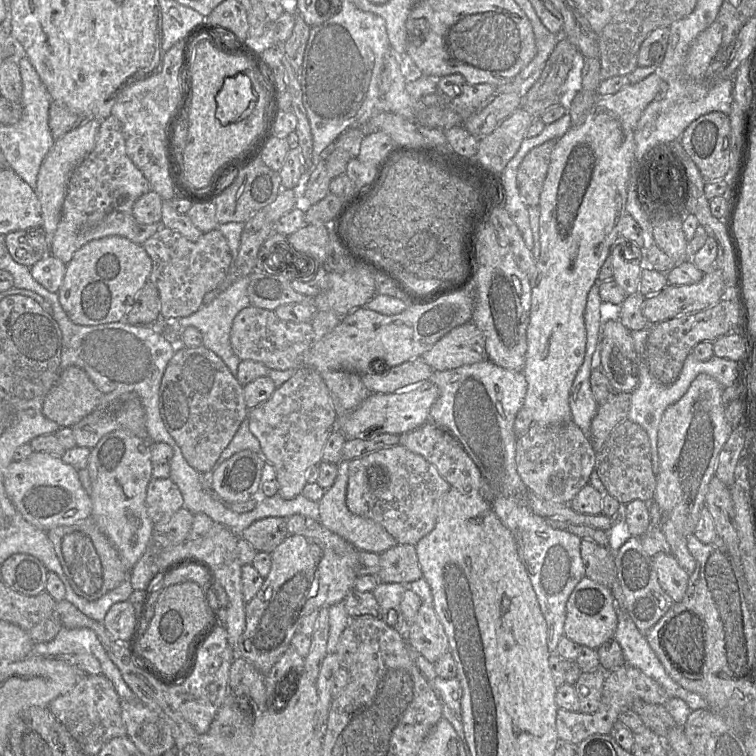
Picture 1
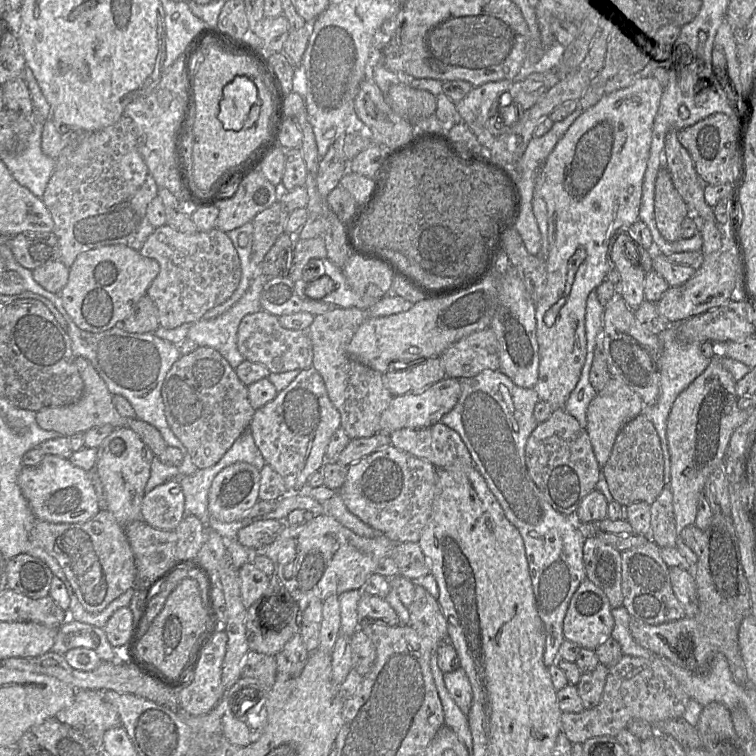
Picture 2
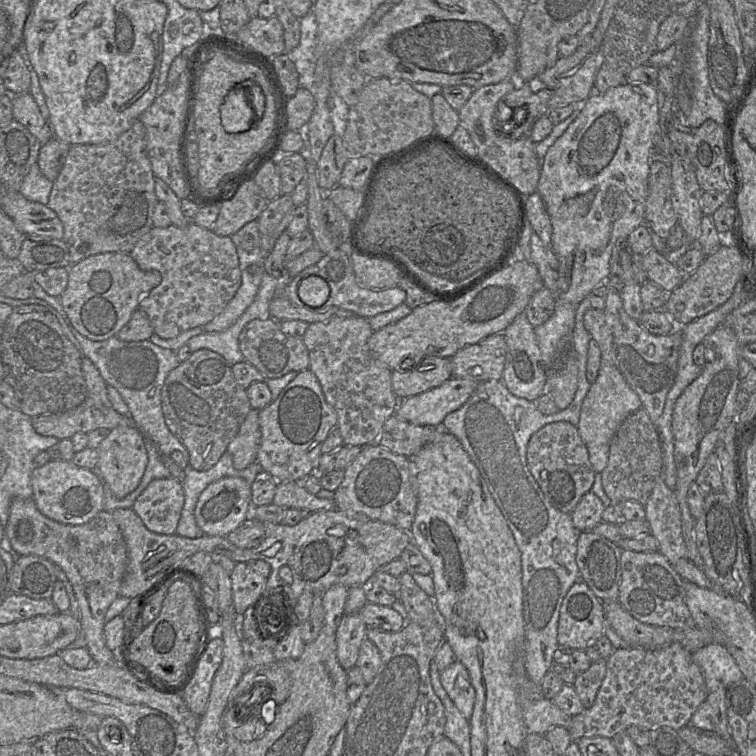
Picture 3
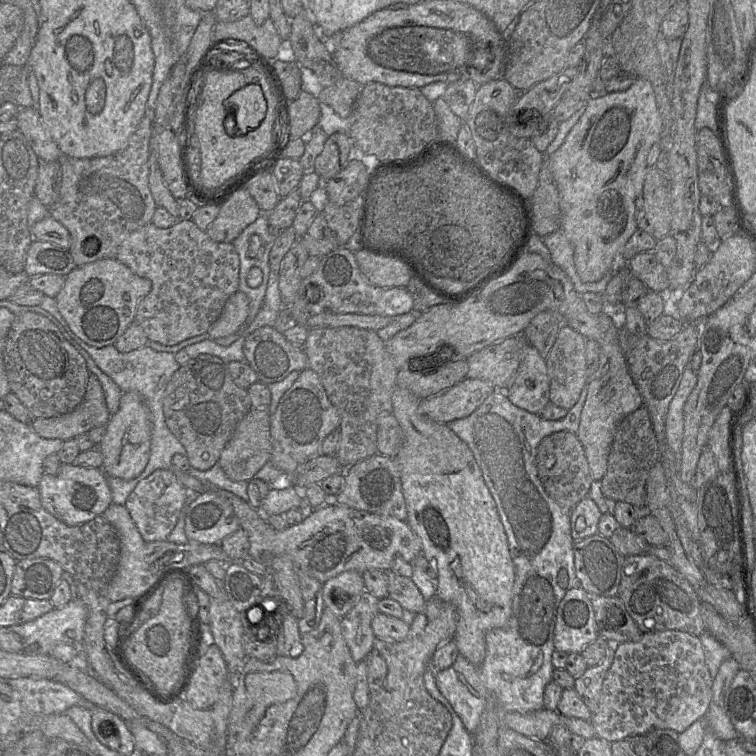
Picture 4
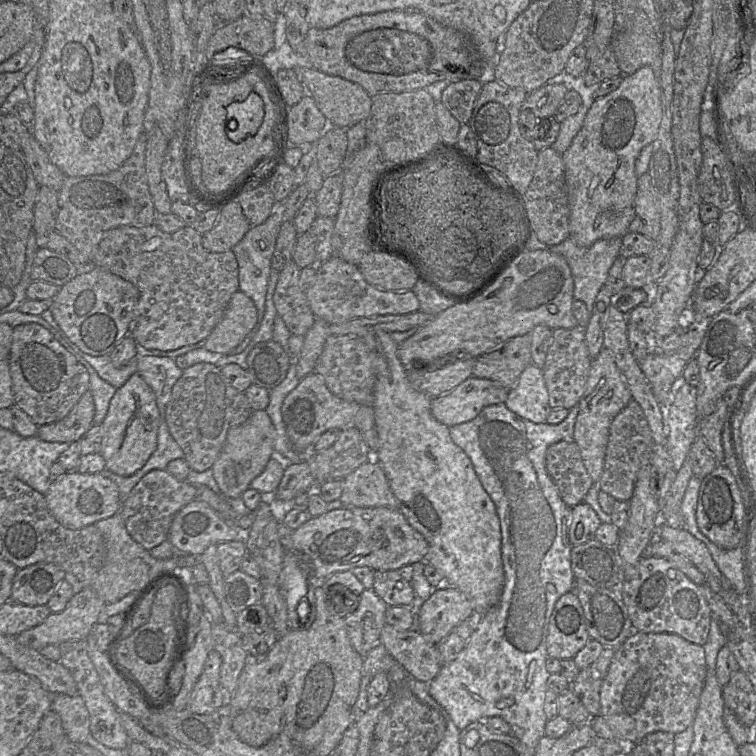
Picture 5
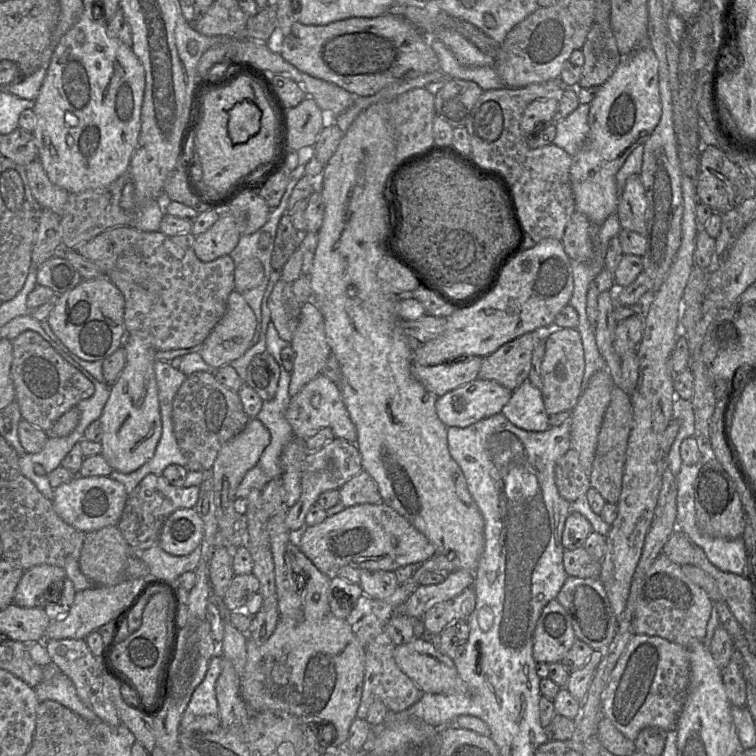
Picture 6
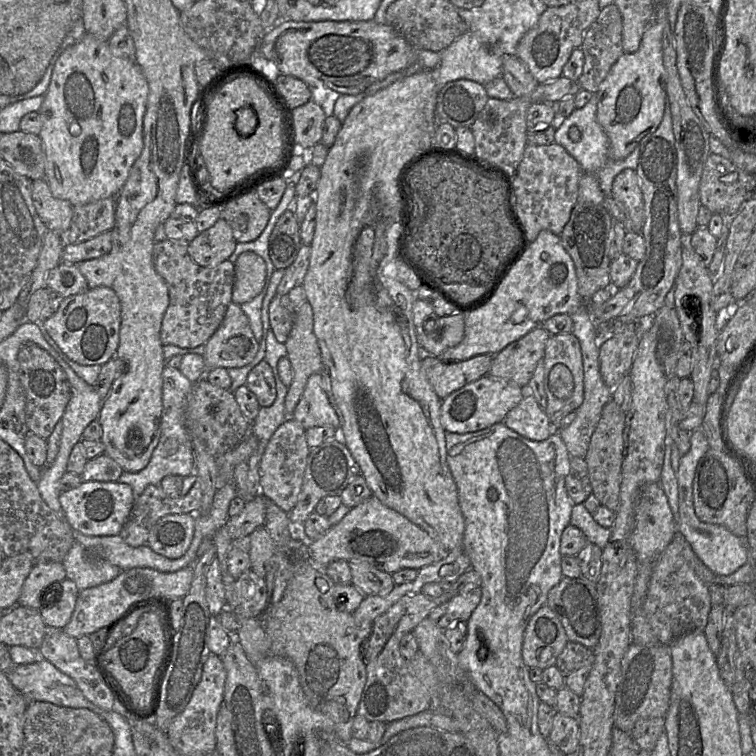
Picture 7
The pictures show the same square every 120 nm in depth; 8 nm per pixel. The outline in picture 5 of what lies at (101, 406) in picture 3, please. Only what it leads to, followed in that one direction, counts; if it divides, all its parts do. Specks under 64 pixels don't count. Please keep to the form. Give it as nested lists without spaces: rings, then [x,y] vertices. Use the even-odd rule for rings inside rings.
[[[87,390],[65,418],[38,426],[36,437],[54,443],[78,442],[91,428],[94,414],[93,395]]]

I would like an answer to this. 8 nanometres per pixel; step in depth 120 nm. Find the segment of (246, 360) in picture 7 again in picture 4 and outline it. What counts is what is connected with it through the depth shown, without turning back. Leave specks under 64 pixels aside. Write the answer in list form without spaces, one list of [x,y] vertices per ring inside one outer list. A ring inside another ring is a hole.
[[[239,290],[226,301],[221,314],[208,330],[208,339],[230,336],[237,332],[250,313],[250,301],[247,295]]]

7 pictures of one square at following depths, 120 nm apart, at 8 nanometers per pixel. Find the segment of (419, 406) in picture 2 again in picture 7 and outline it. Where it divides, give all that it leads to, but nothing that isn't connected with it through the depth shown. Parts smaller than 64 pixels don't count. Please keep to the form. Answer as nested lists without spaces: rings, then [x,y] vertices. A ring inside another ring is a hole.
[[[489,375],[454,391],[441,402],[440,421],[446,432],[465,434],[486,429],[504,421],[507,413],[523,398],[523,389],[514,382]]]

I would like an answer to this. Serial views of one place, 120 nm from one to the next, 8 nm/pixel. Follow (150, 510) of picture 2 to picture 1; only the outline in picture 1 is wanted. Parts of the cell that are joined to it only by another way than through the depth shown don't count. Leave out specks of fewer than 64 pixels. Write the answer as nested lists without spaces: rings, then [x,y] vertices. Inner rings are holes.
[[[152,478],[146,493],[148,515],[154,524],[167,521],[184,506],[178,486],[170,478]]]

